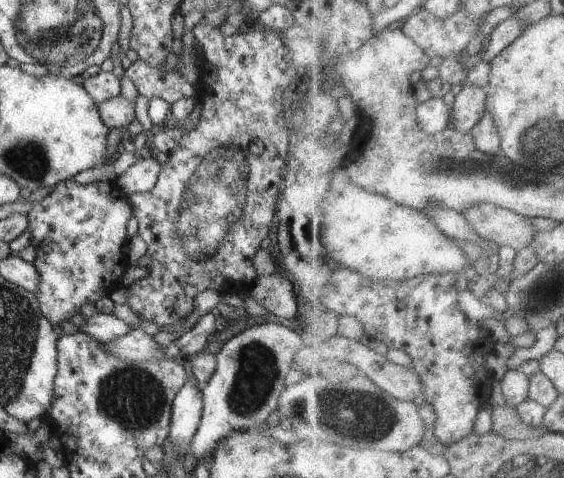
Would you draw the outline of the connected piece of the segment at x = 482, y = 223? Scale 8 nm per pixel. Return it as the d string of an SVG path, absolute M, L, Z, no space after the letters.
M496 204L472 206L464 214L486 239L516 250L532 247L541 232L531 218Z

